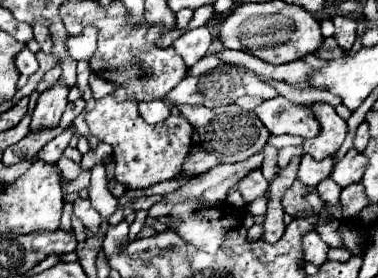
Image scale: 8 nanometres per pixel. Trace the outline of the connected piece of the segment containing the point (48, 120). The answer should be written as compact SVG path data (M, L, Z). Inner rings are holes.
M61 79L53 83L51 89L43 91L37 99L37 107L31 117L31 129L37 131L41 127L55 127L61 119L61 113L65 111L67 95L69 95L69 87Z

